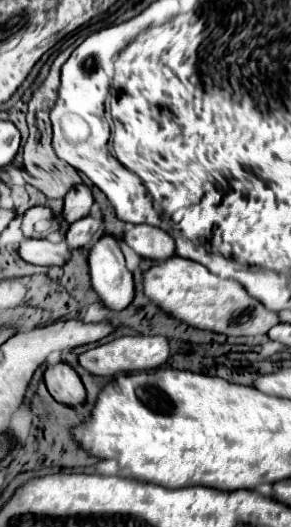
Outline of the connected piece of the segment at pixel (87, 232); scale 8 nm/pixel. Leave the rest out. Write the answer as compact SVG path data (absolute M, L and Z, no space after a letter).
M87 215L69 227L65 241L71 249L87 247L87 245L91 245L91 241L95 241L101 235L101 231L103 231L103 219L95 219L91 215Z

